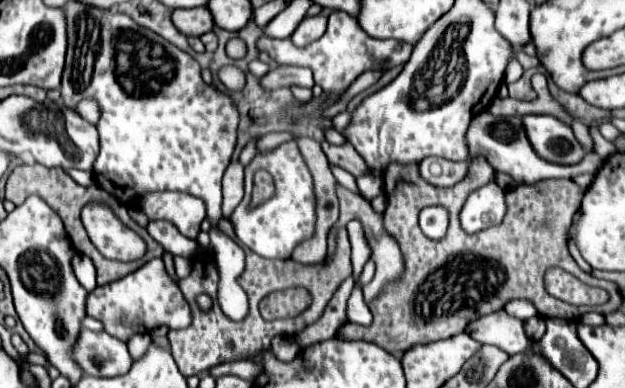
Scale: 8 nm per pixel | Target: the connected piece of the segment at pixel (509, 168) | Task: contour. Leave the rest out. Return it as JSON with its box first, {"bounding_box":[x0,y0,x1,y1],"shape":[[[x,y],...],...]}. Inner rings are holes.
{"bounding_box":[466,112,602,184],"shape":[[[482,112],[482,114],[474,116],[474,120],[470,120],[470,126],[466,130],[466,146],[468,146],[466,166],[470,164],[470,160],[482,156],[494,168],[494,172],[504,172],[514,182],[524,182],[524,184],[534,184],[534,182],[546,180],[546,178],[576,178],[578,174],[596,174],[602,164],[602,158],[594,152],[586,154],[584,160],[574,166],[550,164],[550,162],[542,160],[538,154],[534,154],[534,150],[530,148],[530,142],[526,140],[526,132],[522,128],[520,116],[502,118],[502,116],[492,116],[490,112]]]}

